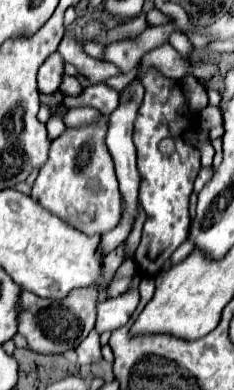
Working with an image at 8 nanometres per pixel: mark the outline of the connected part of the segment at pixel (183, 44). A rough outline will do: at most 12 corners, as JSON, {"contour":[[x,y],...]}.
{"contour":[[172,33],[168,43],[185,59],[192,45],[184,34]]}

